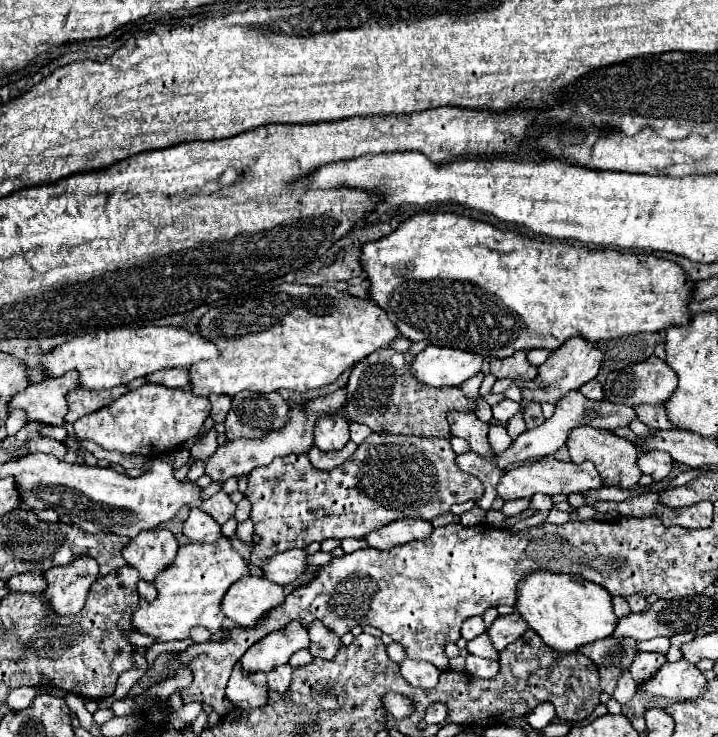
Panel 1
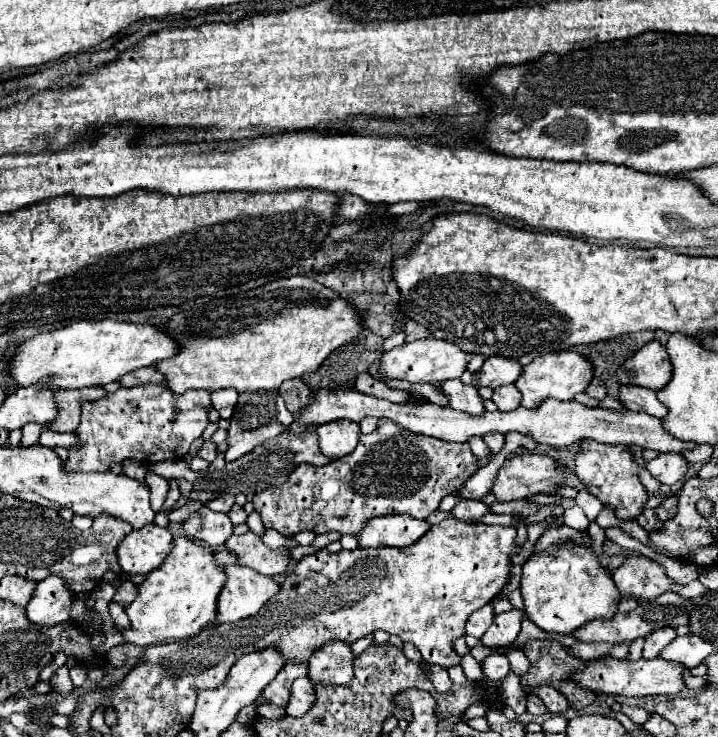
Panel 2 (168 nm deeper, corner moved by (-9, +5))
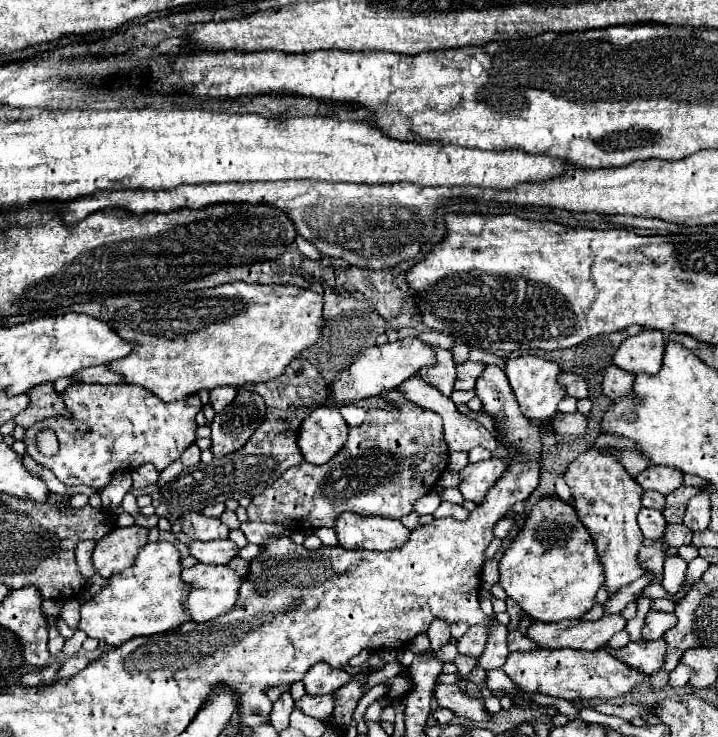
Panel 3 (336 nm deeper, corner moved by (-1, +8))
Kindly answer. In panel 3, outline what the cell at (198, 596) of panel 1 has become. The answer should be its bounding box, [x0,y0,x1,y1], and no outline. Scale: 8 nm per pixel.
[80,541,190,647]

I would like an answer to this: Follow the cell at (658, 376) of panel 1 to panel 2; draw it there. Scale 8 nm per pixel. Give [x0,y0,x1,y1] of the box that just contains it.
[616,340,672,390]

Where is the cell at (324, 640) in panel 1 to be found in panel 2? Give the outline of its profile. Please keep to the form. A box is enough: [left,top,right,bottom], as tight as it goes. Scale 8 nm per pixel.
[308,642,352,686]

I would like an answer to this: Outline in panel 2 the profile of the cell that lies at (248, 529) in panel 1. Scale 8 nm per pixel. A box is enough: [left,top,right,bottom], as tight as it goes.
[226,532,290,576]

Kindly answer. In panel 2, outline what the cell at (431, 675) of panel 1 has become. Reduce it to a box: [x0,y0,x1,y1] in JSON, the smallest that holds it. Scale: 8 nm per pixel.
[428,664,452,694]

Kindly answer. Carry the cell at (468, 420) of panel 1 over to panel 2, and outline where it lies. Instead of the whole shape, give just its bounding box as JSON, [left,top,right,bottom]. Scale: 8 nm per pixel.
[440,378,486,416]

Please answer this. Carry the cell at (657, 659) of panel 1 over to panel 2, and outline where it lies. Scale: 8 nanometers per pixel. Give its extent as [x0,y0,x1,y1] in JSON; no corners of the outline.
[642,628,676,658]

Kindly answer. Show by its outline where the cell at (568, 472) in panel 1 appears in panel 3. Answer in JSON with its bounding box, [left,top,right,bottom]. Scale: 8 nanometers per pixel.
[458,457,510,503]

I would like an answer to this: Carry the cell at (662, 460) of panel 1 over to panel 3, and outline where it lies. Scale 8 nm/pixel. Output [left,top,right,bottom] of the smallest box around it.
[636,467,682,495]

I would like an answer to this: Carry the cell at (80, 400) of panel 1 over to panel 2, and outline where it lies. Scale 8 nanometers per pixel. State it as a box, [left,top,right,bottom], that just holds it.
[48,386,106,432]

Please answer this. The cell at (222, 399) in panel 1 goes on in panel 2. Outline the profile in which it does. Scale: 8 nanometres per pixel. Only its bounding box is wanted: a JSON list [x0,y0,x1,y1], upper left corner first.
[212,388,238,418]

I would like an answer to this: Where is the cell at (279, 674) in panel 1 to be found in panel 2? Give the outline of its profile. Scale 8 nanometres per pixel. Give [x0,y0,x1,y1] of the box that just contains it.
[286,678,316,718]

